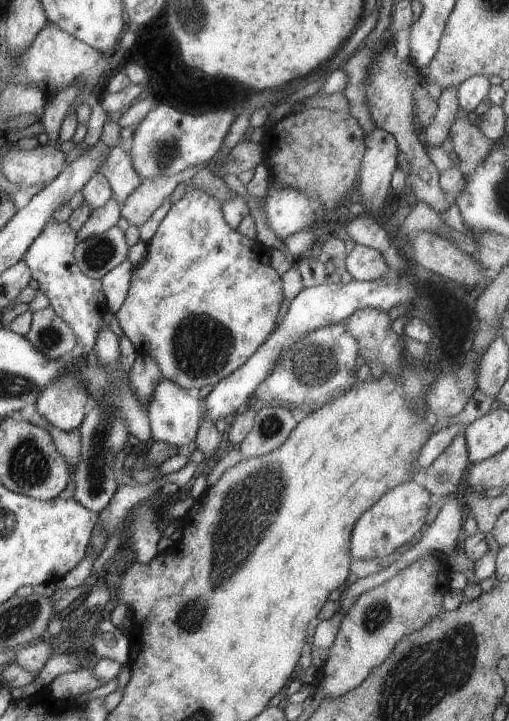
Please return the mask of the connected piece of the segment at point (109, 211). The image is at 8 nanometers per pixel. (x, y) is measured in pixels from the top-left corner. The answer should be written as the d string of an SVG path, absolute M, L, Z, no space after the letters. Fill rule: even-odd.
M112 196L102 208L94 209L88 221L75 234L75 242L82 242L94 234L101 234L110 228L117 227L117 223L122 217L122 207Z

